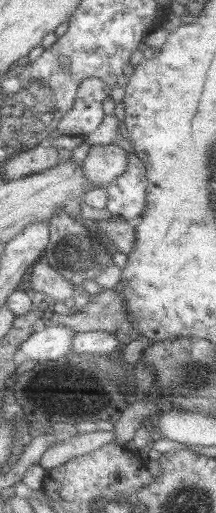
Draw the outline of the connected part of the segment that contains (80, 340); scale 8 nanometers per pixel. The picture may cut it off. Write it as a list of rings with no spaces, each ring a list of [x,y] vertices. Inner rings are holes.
[[[79,332],[74,337],[74,353],[85,355],[115,355],[122,343],[115,332]]]

